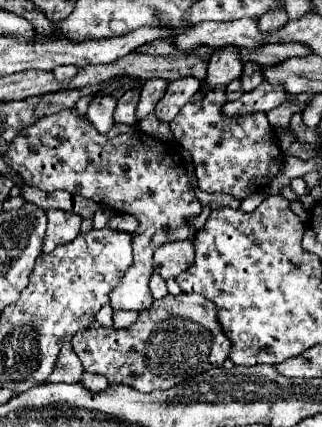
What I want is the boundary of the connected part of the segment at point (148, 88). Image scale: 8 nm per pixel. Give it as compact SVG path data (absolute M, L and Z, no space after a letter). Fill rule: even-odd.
M148 79L144 83L140 99L138 99L138 105L136 105L136 117L138 117L138 121L146 119L154 111L156 103L164 95L166 85L168 85L168 81L164 81L164 79Z

